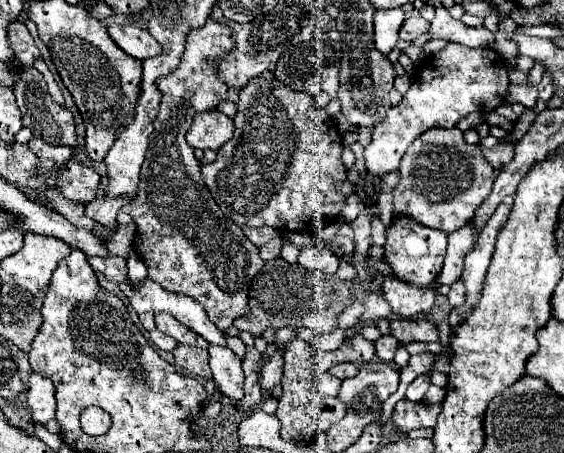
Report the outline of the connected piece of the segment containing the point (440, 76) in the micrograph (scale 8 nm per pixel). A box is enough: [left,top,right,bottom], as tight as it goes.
[364,43,506,177]

